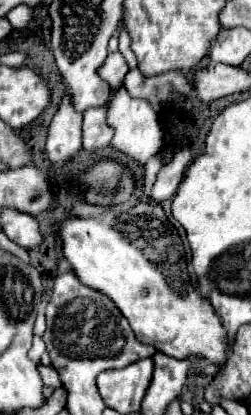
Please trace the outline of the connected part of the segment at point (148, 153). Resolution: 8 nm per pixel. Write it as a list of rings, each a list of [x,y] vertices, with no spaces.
[[[120,84],[112,94],[110,94],[110,102],[108,102],[108,112],[106,112],[106,120],[108,126],[114,128],[114,138],[112,138],[112,146],[120,152],[124,152],[128,158],[132,158],[138,166],[144,166],[148,158],[152,158],[154,154],[158,154],[164,146],[164,138],[162,138],[162,126],[158,122],[158,112],[150,106],[148,100],[142,98],[132,98],[124,84]]]

